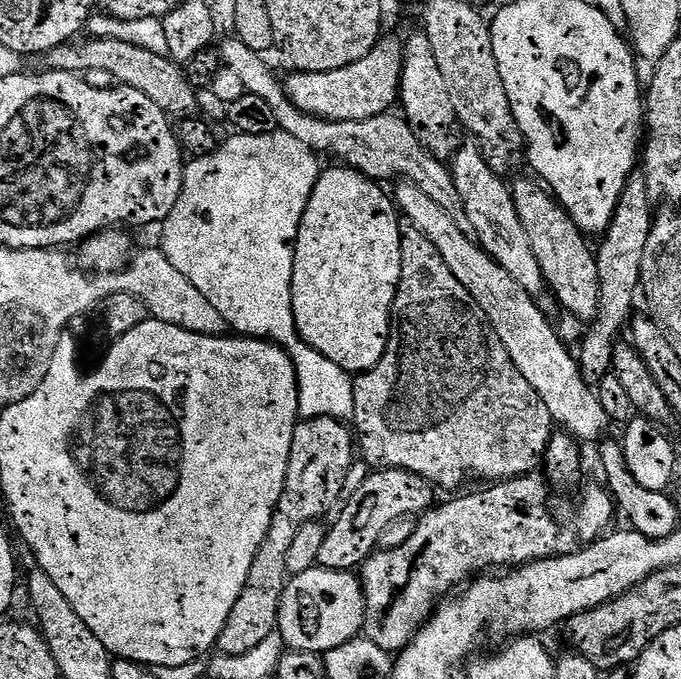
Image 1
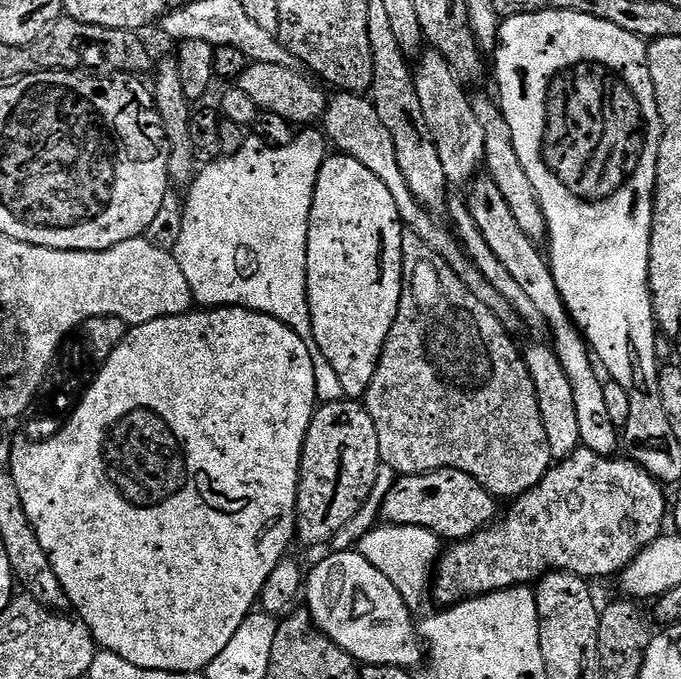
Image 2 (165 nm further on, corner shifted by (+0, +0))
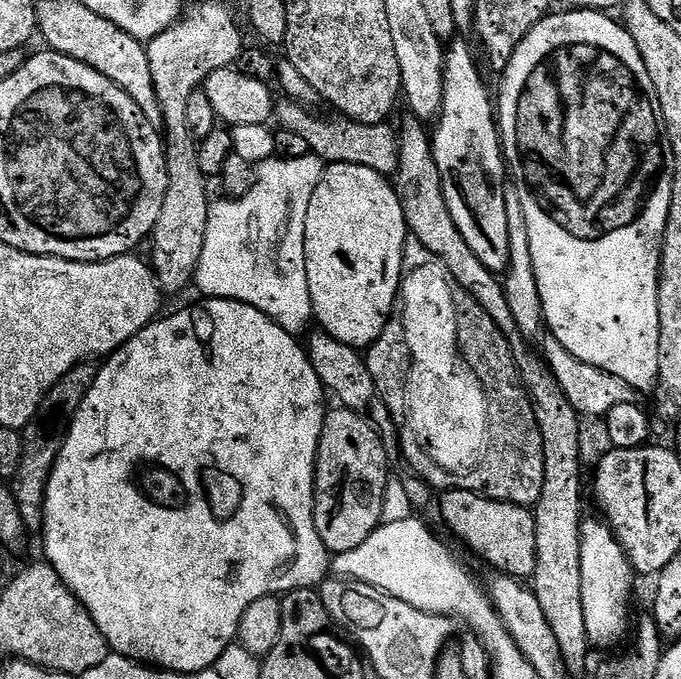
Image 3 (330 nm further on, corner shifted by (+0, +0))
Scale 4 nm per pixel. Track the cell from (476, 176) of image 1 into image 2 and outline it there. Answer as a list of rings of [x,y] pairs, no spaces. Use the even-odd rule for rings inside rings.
[[[431,58],[423,62],[421,68],[415,69],[418,102],[422,102],[422,114],[426,114],[426,126],[432,128],[432,137],[438,150],[438,158],[442,158],[442,170],[446,170],[449,185],[471,185],[477,179],[476,171],[485,163],[485,135],[481,124],[474,118],[471,110],[469,93],[459,76],[452,68],[439,58]]]

